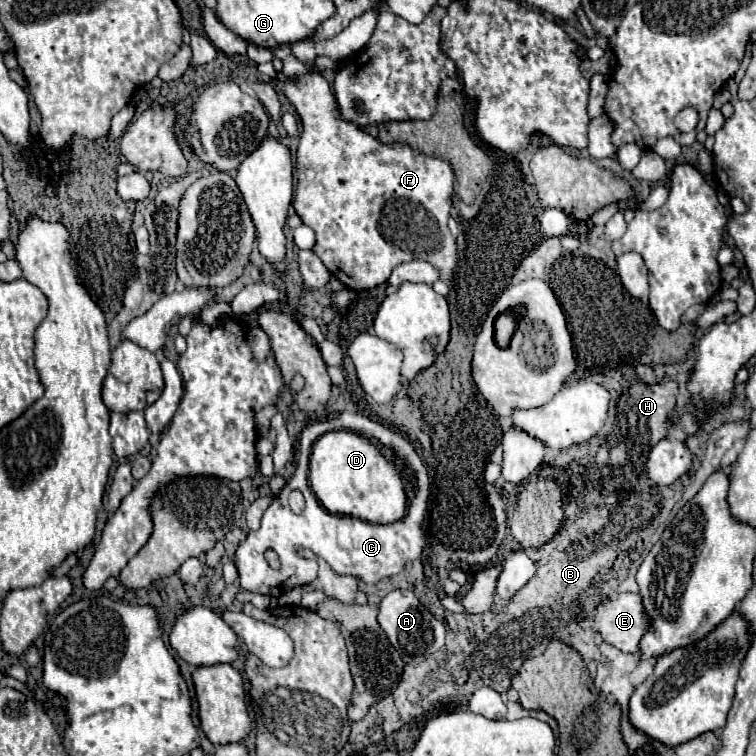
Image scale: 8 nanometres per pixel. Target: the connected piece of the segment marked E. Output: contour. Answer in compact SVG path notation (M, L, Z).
M619 594L613 600L605 600L593 616L593 630L601 632L603 640L629 654L639 652L639 642L651 626L641 594Z

